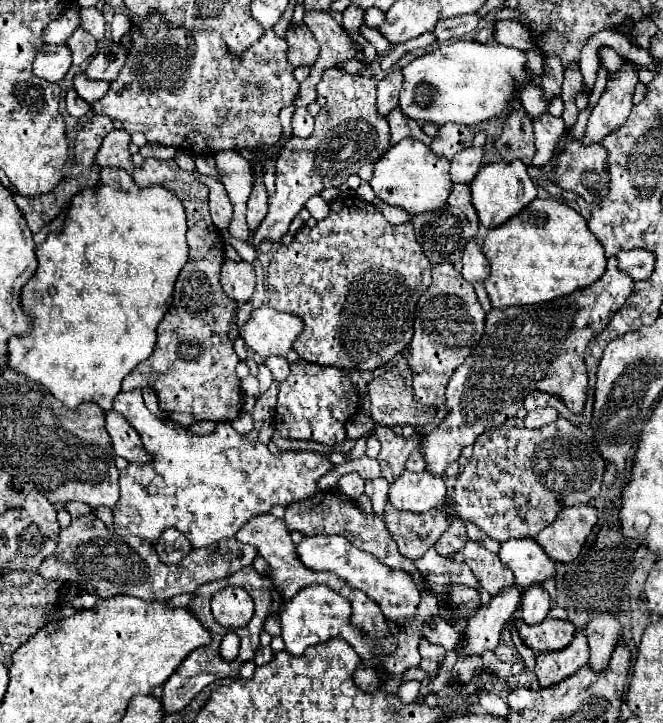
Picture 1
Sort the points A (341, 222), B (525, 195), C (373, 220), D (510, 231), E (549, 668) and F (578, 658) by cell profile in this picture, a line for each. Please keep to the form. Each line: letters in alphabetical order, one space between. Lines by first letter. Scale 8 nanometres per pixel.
A C
B
D
E F

